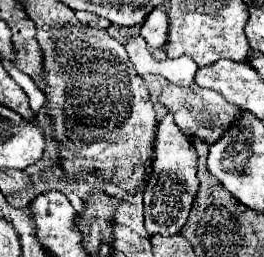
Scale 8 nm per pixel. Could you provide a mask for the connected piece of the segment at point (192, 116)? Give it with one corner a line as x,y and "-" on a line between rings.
166,85
158,97
158,101
174,115
174,123
180,127
180,131
188,139
200,139
208,145
216,143
234,123
240,113
240,107
228,103
222,95
210,93
208,89
200,89
198,85
190,87
178,87
178,85

